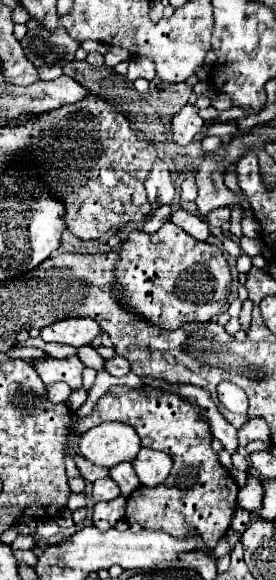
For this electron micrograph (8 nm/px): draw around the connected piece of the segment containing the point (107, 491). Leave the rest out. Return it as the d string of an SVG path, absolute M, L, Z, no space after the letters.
M102 478L102 480L96 480L94 482L94 488L92 488L94 502L110 502L118 494L120 494L120 490L116 488L116 484L112 484L112 480Z

